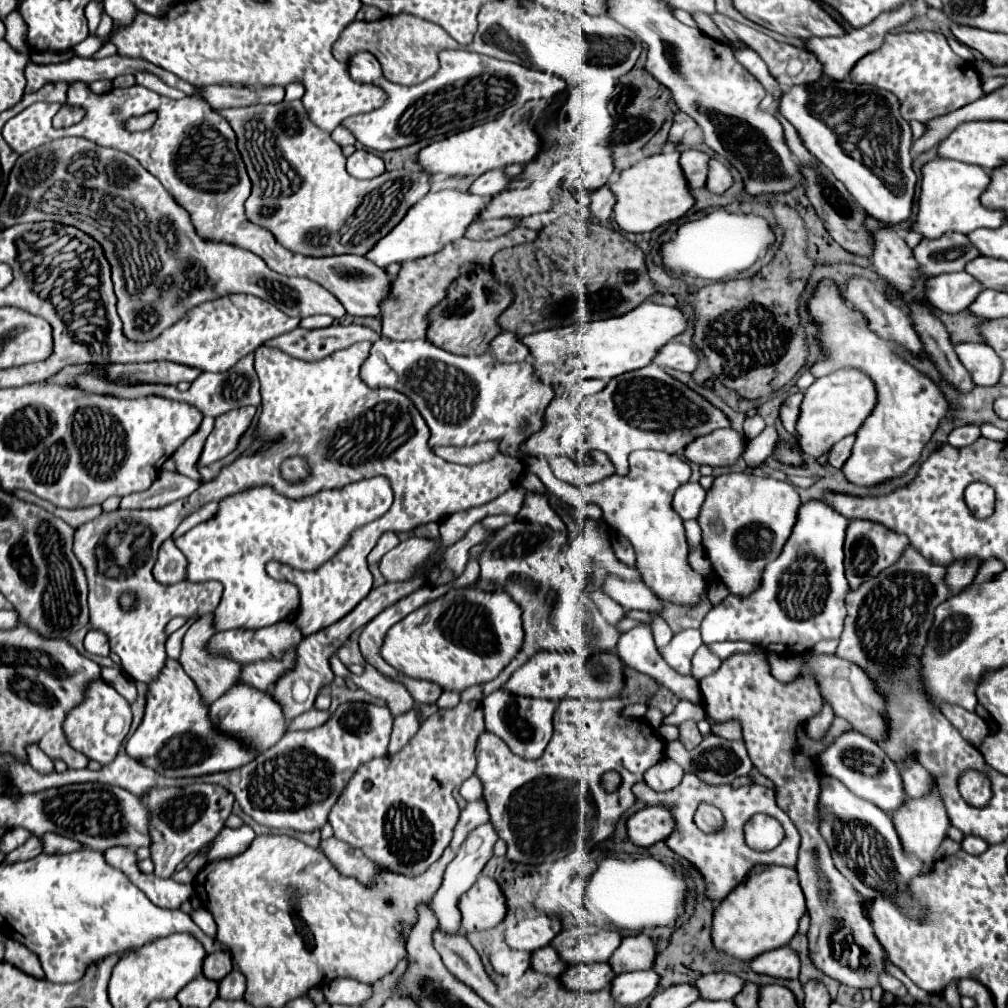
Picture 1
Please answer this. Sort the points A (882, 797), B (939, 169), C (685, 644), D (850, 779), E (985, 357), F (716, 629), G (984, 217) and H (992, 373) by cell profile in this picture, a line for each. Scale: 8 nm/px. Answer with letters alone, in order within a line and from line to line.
A D
B G
C
E H
F

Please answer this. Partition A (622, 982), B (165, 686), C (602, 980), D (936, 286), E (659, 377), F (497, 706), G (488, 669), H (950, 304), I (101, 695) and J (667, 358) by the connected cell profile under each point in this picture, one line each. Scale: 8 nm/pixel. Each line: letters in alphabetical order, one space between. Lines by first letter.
A
B
C
D H
E
F
G
I
J

